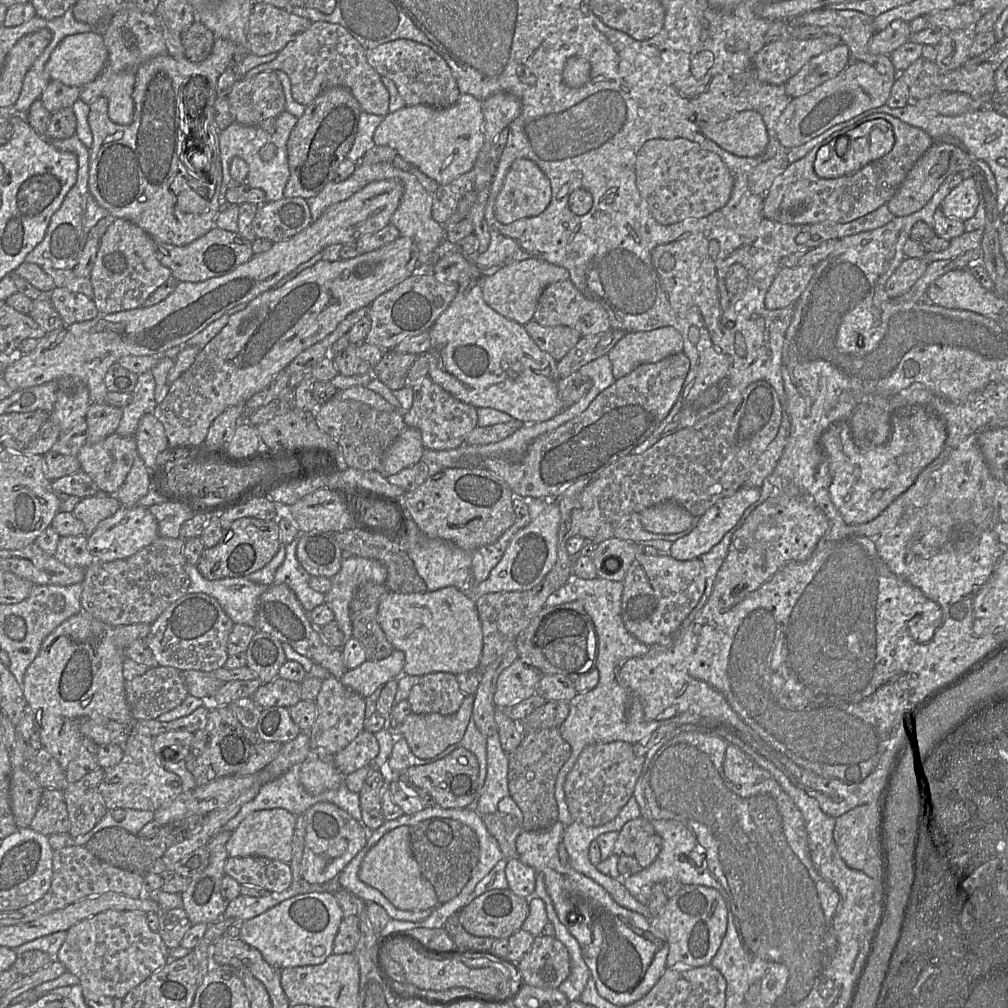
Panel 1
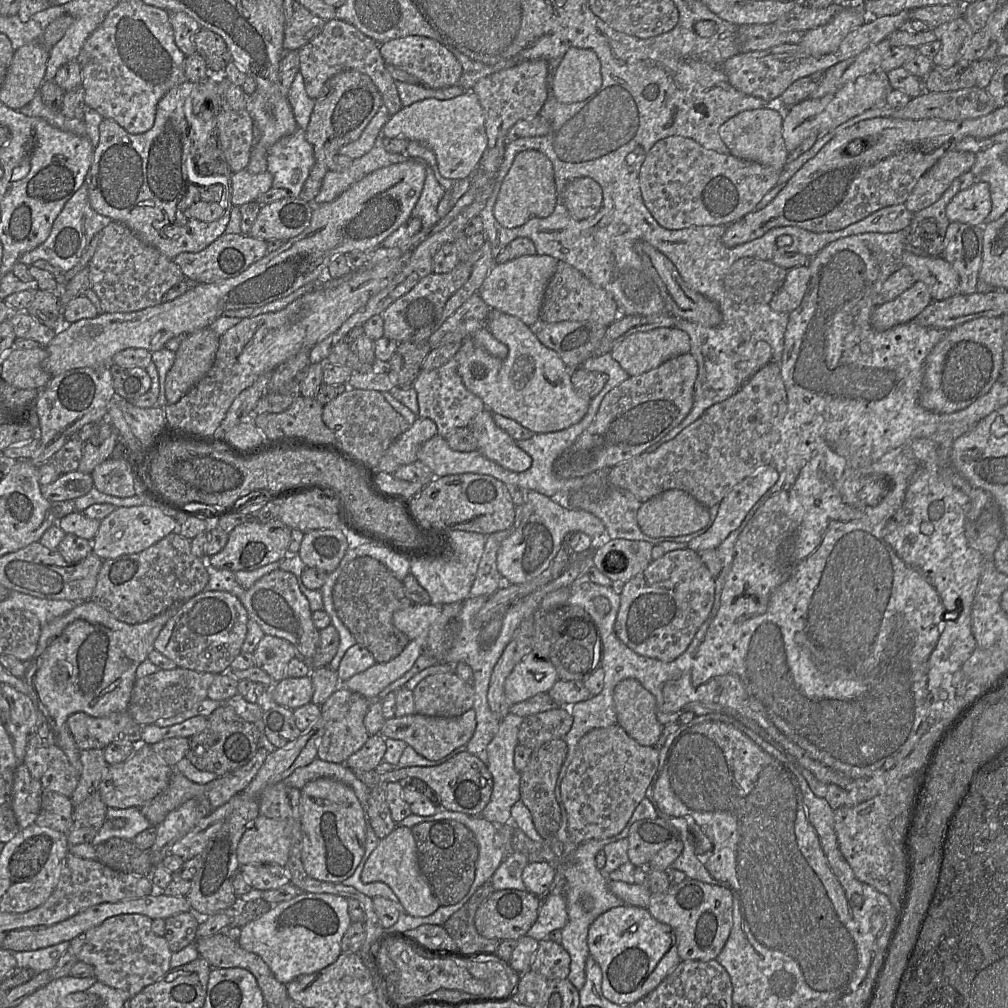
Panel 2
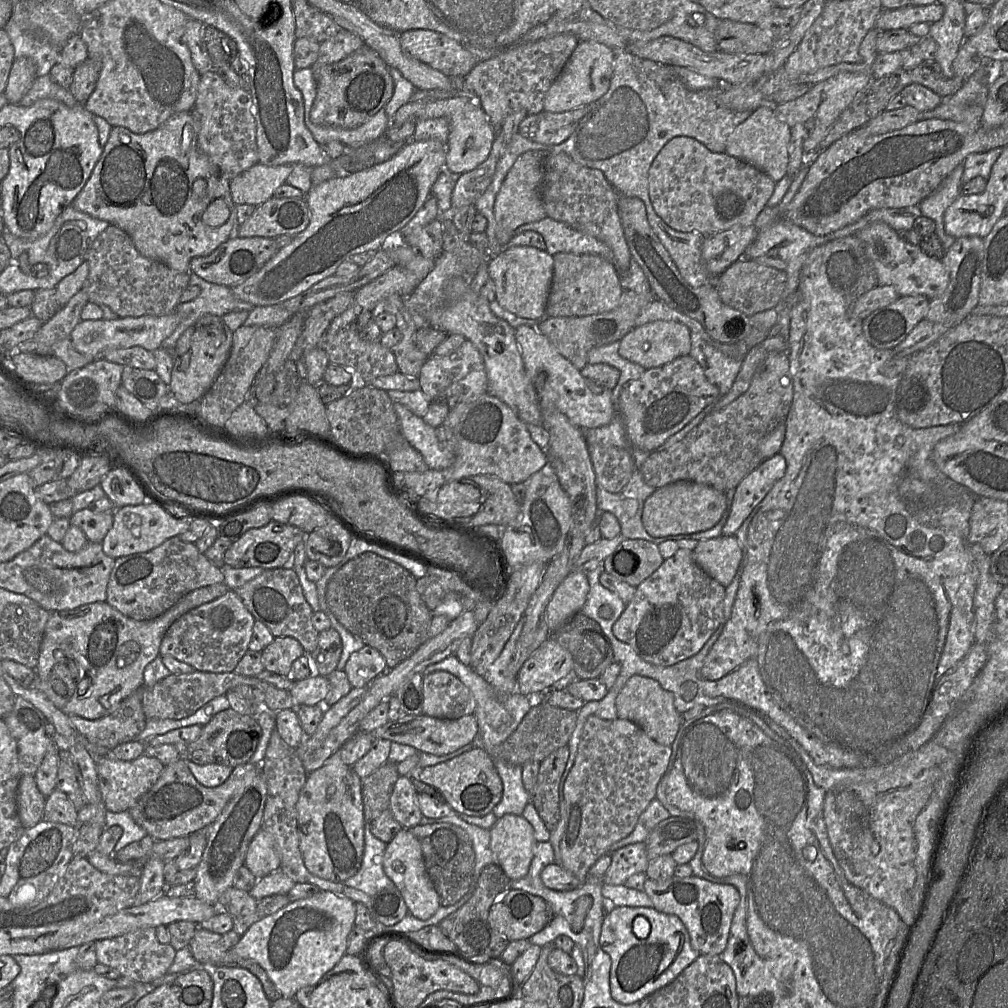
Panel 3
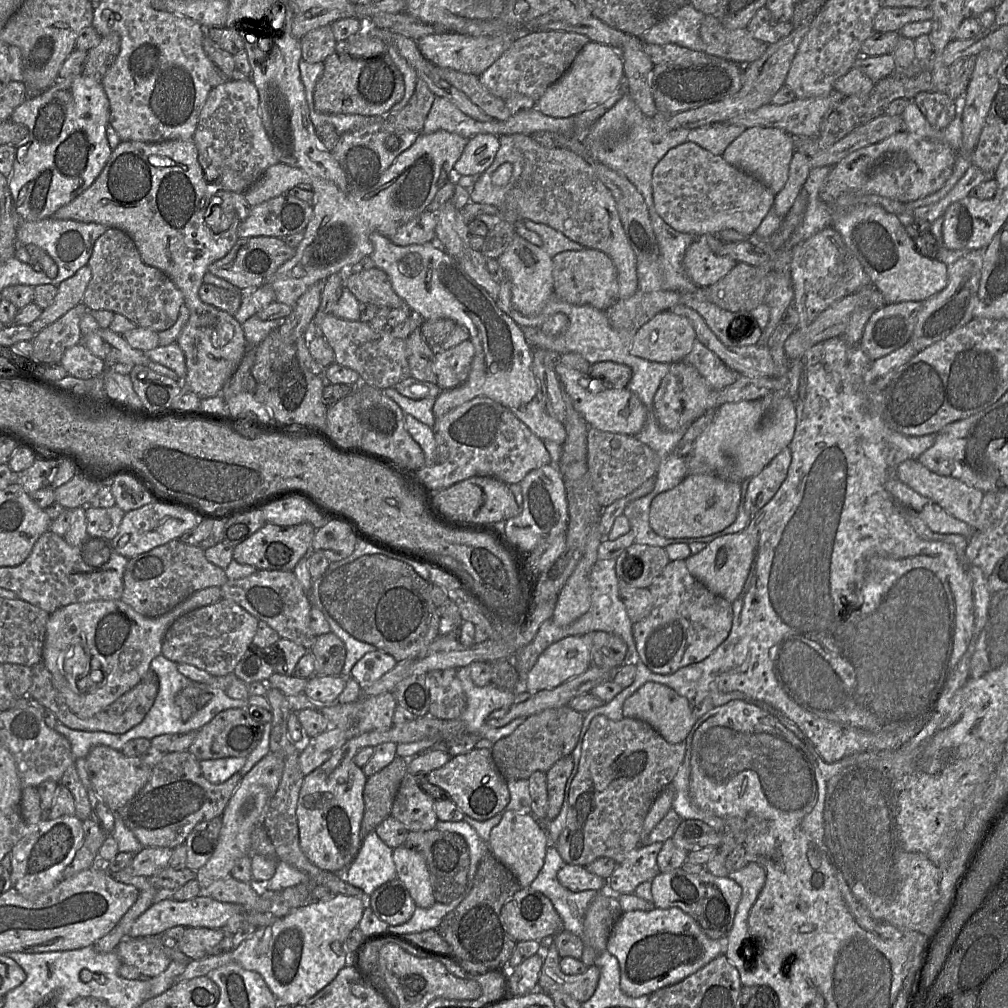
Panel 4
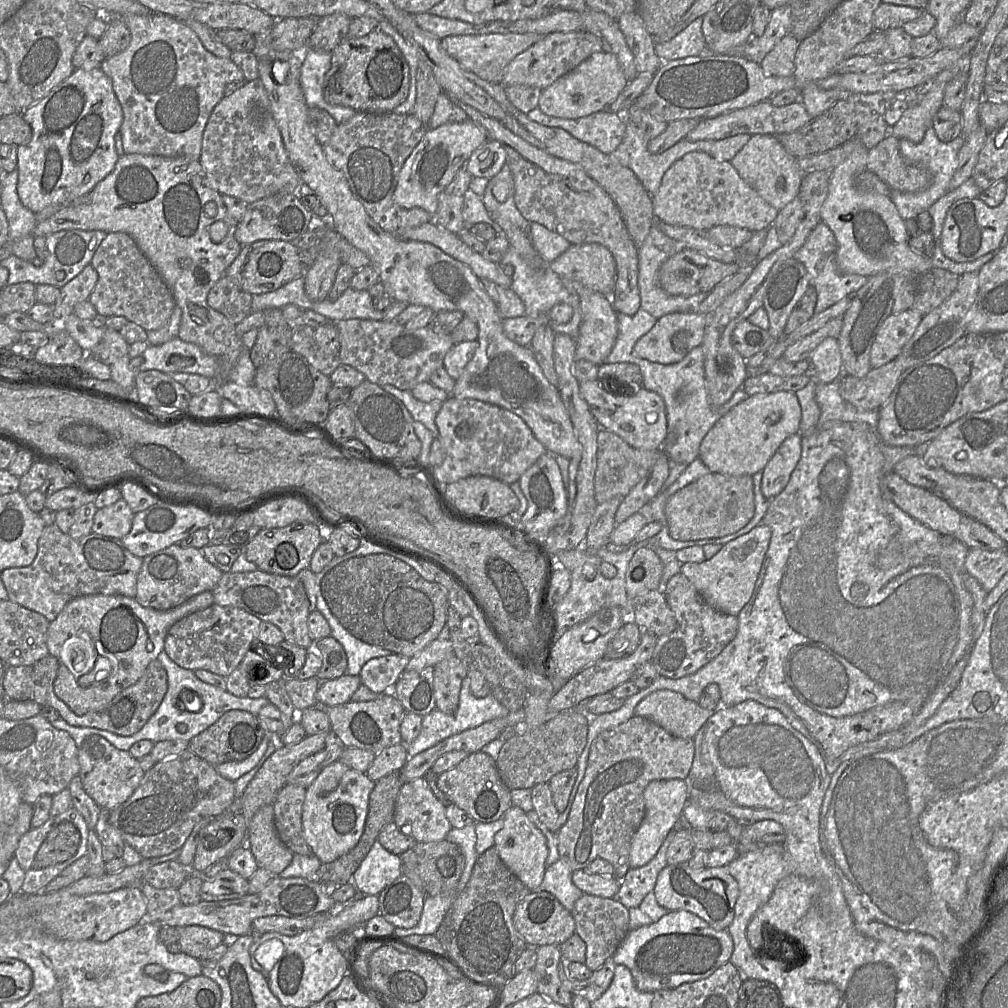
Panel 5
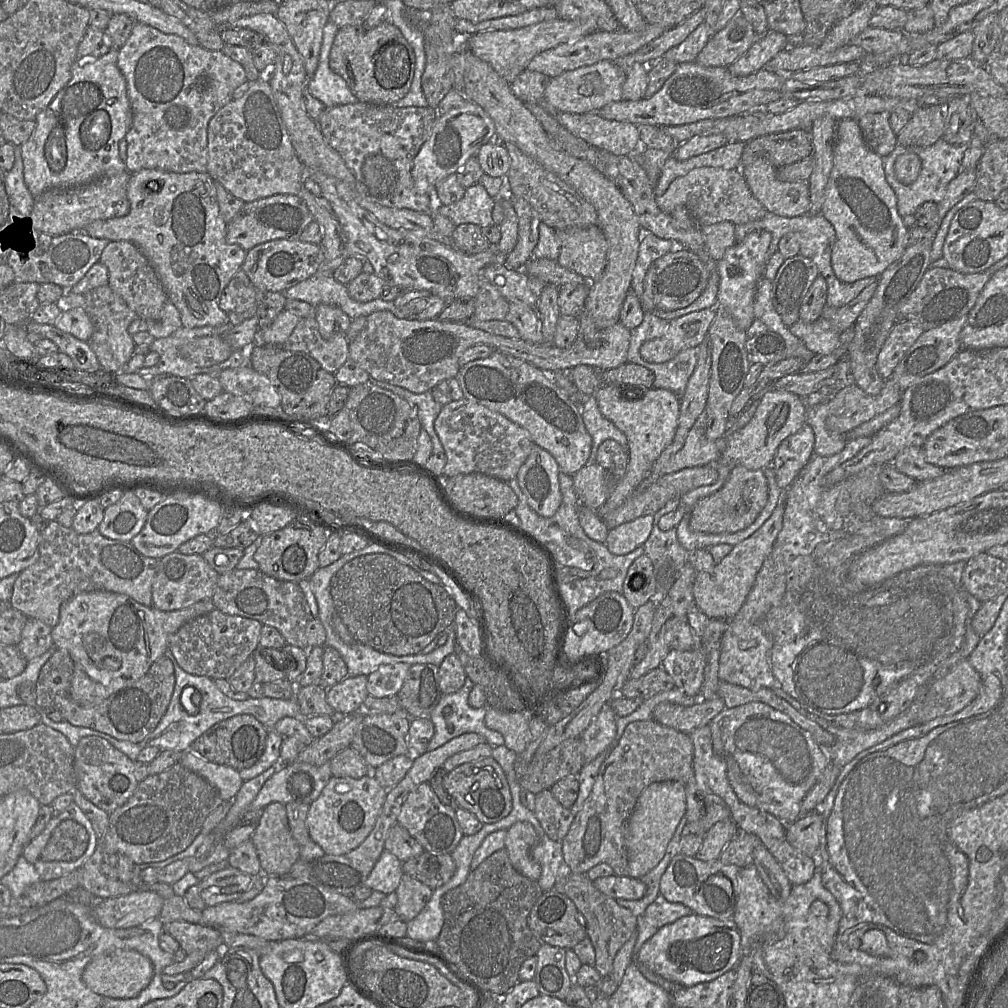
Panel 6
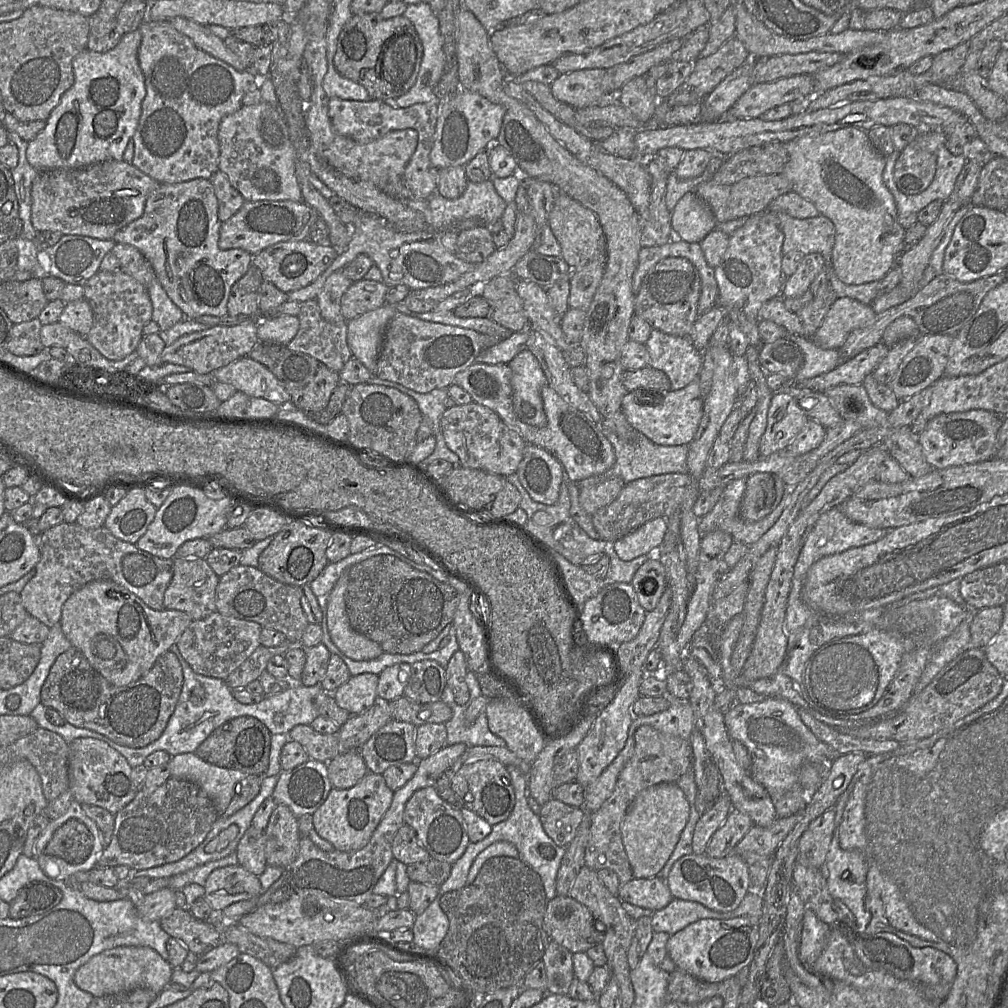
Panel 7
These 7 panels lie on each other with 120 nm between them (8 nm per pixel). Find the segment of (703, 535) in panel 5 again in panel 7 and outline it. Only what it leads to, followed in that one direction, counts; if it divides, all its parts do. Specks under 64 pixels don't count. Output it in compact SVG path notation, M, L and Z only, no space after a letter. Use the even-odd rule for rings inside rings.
M758 472L750 475L746 479L740 516L751 522L763 519L782 501L789 489L775 474Z

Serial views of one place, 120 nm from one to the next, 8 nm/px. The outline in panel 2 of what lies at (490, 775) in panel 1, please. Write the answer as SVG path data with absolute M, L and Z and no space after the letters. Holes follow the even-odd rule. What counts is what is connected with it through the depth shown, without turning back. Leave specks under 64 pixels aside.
M508 713L487 746L487 767L492 775L493 789L490 801L481 816L495 825L511 822L511 808L520 800L520 772L514 765L514 750L518 745L518 731L523 717Z

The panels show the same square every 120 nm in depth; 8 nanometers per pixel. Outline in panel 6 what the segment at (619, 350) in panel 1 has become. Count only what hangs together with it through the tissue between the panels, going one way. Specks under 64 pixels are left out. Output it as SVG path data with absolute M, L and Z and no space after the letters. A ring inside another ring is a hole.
M711 308L670 320L660 338L641 345L640 355L647 362L664 363L685 349L698 347L707 337L715 316L715 308Z

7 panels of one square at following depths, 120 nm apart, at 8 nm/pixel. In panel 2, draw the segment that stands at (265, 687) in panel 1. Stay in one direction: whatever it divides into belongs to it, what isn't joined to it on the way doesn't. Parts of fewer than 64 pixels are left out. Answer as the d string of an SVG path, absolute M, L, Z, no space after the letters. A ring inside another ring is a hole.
M309 676L301 678L287 677L275 683L268 691L268 701L291 710L311 702L313 685Z

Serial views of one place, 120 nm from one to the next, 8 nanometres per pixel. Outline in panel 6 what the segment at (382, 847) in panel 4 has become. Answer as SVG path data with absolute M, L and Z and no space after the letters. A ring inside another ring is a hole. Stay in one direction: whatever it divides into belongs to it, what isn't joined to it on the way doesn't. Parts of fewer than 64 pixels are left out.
M383 850L369 874L365 886L385 895L395 892L402 877L402 862L387 850Z

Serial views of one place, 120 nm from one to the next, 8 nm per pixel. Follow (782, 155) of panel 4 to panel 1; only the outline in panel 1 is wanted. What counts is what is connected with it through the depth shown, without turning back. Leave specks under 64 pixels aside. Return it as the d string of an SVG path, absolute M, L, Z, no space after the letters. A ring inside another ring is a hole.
M752 110L736 113L716 124L705 124L703 134L722 149L750 158L759 157L769 140L762 116Z

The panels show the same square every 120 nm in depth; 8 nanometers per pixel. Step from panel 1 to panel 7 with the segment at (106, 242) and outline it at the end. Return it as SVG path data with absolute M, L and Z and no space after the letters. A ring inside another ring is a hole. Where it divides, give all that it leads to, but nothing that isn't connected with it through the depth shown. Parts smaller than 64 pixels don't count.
M115 243L111 252L119 260L119 269L148 289L155 271L144 255L134 246L124 243Z

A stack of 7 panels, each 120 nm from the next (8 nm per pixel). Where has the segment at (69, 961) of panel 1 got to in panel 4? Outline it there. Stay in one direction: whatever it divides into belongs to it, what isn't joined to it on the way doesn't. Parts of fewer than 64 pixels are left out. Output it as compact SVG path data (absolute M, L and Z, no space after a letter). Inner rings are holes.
M126 937L118 943L115 952L120 958L122 965L137 968L142 978L158 976L171 962L166 954L166 948L159 941L159 937Z

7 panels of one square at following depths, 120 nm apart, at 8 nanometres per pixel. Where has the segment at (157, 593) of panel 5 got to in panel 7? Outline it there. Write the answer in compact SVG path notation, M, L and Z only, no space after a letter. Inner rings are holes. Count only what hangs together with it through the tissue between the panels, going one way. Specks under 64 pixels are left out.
M173 558L173 576L165 590L163 604L168 610L187 613L193 620L216 612L219 576L202 558Z

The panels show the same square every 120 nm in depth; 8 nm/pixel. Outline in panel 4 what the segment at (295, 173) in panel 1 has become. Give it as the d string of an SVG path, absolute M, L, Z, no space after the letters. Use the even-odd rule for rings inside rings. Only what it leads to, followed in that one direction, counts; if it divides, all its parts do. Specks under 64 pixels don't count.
M362 33L337 42L336 48L324 61L322 75L314 89L314 106L321 114L355 114L362 116L384 116L404 95L403 76L394 64L388 44L378 38Z

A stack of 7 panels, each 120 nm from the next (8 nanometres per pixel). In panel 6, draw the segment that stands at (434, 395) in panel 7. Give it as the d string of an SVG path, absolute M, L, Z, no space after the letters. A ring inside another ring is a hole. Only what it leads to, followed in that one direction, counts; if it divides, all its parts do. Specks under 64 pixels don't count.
M372 377L369 379L369 381L397 394L414 405L417 409L421 425L429 434L431 441L433 436L438 436L434 424L441 411L442 405L433 398L431 390L424 393L414 393L403 387L391 384L389 382L376 380Z

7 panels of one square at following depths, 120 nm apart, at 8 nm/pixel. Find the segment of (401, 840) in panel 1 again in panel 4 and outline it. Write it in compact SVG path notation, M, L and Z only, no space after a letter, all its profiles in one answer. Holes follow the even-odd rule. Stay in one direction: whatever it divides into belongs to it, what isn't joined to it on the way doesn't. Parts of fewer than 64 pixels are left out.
M404 845L393 849L397 878L405 885L417 907L430 908L436 901L425 859Z

